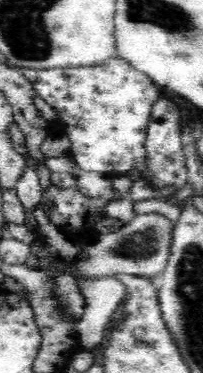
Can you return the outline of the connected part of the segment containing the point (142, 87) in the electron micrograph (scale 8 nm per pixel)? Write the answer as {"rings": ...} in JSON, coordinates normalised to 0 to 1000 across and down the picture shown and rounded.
{"rings":[[[562,153],[517,161],[512,169],[463,174],[453,180],[325,180],[325,182],[246,182],[236,190],[207,188],[153,188],[148,182],[99,182],[99,190],[123,196],[138,206],[148,225],[163,228],[167,244],[182,255],[207,260],[266,295],[276,295],[286,308],[286,322],[310,330],[315,359],[345,373],[345,402],[330,405],[325,421],[369,437],[369,445],[389,450],[394,458],[424,461],[483,461],[498,466],[537,469],[547,475],[596,472],[601,466],[626,466],[626,461],[650,461],[650,456],[685,456],[700,461],[700,480],[749,499],[749,464],[729,461],[729,410],[719,408],[714,375],[724,370],[724,338],[744,322],[744,300],[754,292],[754,279],[783,265],[778,236],[768,223],[729,204],[714,193],[665,185],[626,161]]]}

